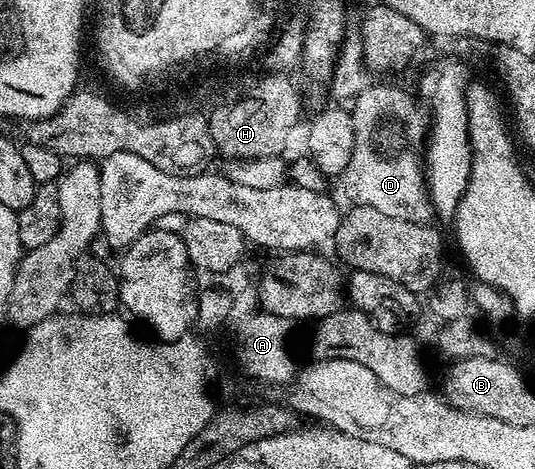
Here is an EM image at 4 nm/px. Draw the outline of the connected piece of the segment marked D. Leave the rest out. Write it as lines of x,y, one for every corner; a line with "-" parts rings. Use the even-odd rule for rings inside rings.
376,83
366,87
351,103
355,149
343,176
345,195
354,206
371,205
373,209
379,209
379,213
387,213
387,217
399,217
399,221
430,222
435,212
428,194
423,160
423,150
430,134
430,116
426,108
416,98
413,100
403,88

